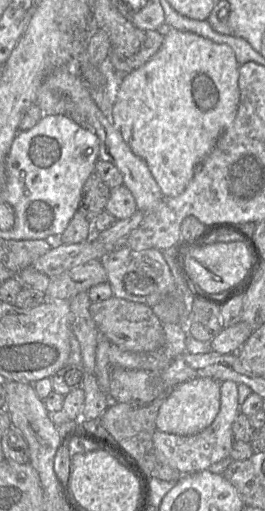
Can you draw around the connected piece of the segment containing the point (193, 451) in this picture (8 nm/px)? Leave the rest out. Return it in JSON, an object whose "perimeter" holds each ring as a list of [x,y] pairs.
{"perimeter":[[[225,380],[220,383],[220,407],[212,424],[203,431],[190,436],[181,436],[156,430],[153,434],[153,445],[158,458],[167,463],[181,475],[198,473],[230,455],[233,444],[232,425],[239,413],[237,383]]]}

